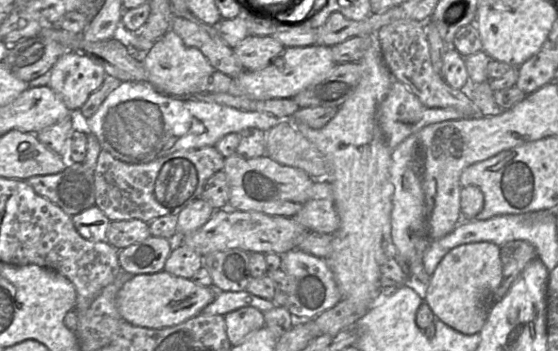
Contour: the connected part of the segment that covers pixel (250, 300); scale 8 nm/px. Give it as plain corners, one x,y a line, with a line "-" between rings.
218,291
215,299
204,307
201,313
226,315
242,307
254,307
266,312
275,307
272,300
263,299
247,291

